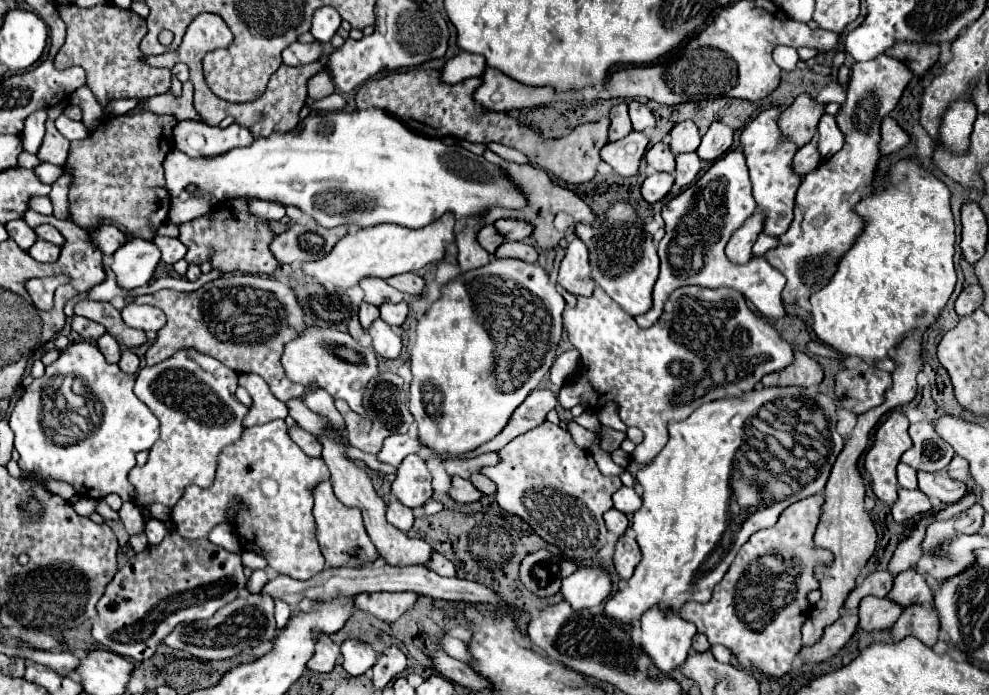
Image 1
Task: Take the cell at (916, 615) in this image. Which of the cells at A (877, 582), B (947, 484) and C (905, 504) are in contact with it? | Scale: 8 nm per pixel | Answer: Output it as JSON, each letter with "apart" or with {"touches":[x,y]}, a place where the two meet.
{"A":"apart","B":"apart","C":"apart"}

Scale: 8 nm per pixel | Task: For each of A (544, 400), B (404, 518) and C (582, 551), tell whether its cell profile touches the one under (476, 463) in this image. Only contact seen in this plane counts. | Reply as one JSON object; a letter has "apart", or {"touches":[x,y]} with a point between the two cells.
{"A":{"touches":[486,452]},"B":"apart","C":{"touches":[492,465]}}

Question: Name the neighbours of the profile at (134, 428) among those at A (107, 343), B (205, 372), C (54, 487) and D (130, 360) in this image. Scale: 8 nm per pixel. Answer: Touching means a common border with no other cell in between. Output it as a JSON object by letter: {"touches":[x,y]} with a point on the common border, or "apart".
{"A":{"touches":[103,355]},"B":{"touches":[148,409]},"C":{"touches":[65,482]},"D":{"touches":[124,371]}}

